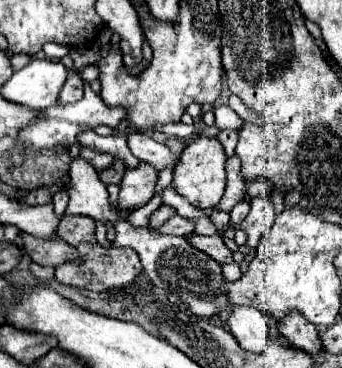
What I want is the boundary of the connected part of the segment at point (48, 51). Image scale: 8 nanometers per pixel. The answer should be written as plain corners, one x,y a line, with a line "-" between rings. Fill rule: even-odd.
53,42
46,43
43,48
43,52
47,58
58,58
62,59
65,55
70,52
70,49
66,46
62,46

